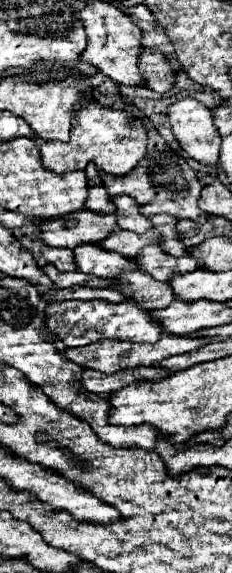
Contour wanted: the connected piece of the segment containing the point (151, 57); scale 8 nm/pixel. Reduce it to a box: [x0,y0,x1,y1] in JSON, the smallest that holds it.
[139,50,175,94]

